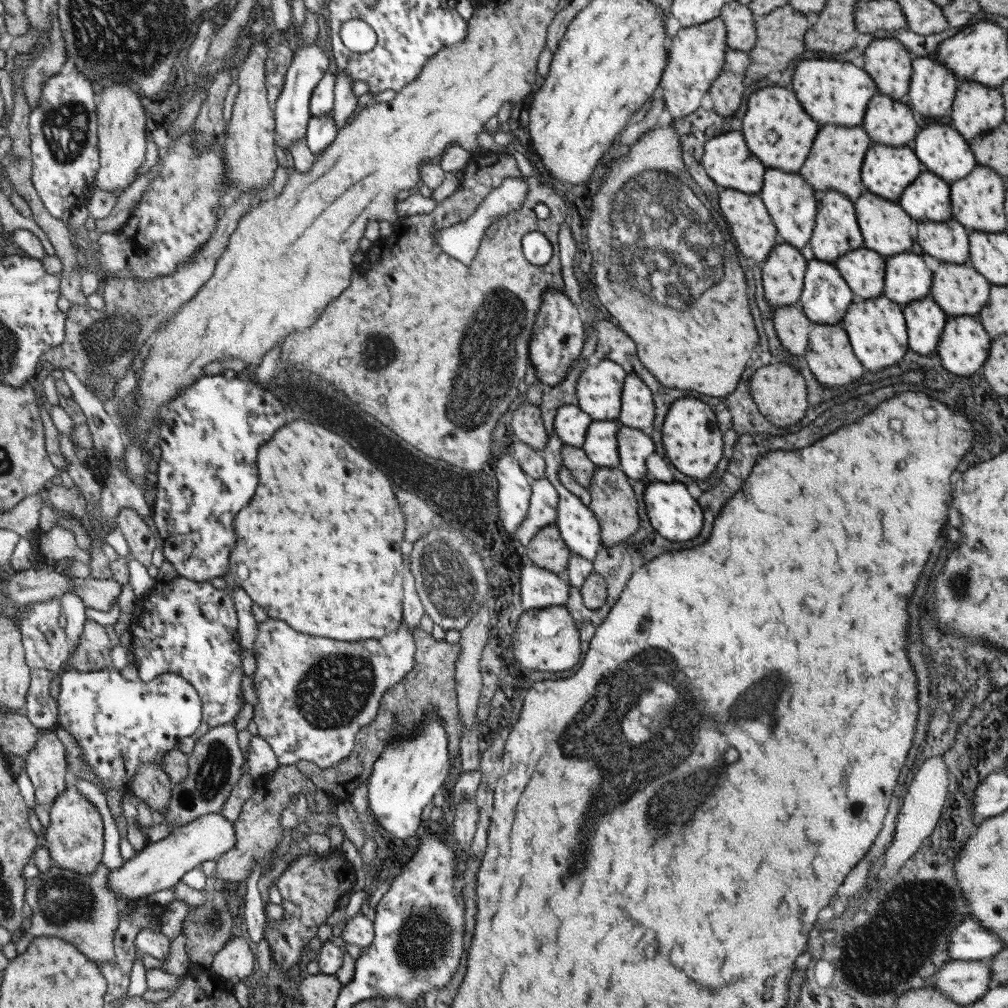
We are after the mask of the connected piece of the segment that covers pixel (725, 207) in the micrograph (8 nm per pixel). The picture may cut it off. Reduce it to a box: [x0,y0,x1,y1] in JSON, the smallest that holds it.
[719,189,779,263]

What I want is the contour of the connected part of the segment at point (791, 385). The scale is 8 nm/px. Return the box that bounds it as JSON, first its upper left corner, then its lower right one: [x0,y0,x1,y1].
[750,363,808,427]

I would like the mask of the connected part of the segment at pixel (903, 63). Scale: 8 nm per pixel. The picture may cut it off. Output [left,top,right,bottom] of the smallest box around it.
[861,38,912,100]

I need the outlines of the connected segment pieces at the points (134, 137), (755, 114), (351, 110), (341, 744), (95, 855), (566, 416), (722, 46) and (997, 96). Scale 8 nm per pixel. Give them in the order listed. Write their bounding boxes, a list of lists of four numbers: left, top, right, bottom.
[[94,82,146,190],[742,84,818,173],[332,73,358,130],[252,618,416,769],[42,780,104,874],[554,404,593,447],[660,17,726,119],[950,80,1004,141]]

